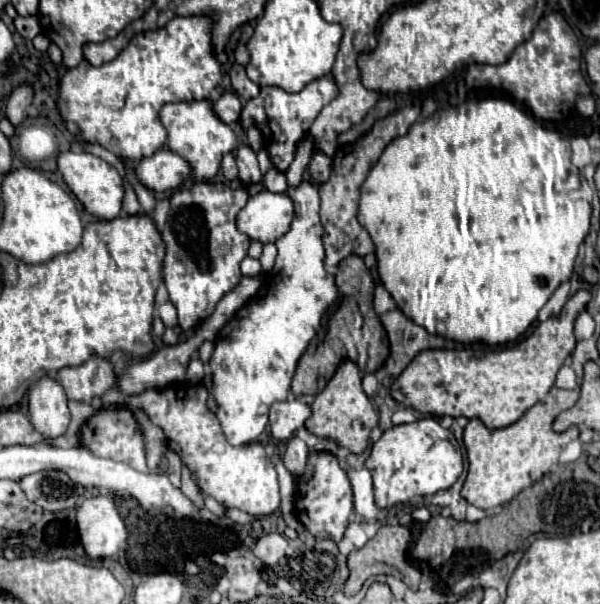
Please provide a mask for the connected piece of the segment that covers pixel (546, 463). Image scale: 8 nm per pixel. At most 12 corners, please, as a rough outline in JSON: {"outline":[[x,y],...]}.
{"outline":[[552,388],[518,422],[464,428],[462,496],[490,510],[558,464],[578,430],[554,418],[576,390]]}

